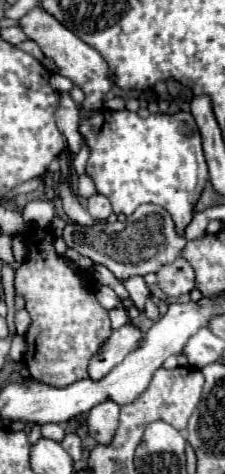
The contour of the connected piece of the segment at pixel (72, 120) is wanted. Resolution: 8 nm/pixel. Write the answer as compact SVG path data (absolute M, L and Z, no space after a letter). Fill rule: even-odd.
M62 93L60 97L62 97L62 101L60 101L60 107L56 111L56 125L64 133L70 151L76 155L76 151L80 149L80 141L82 141L80 131L78 131L78 125L80 125L80 109L72 101L70 93Z

